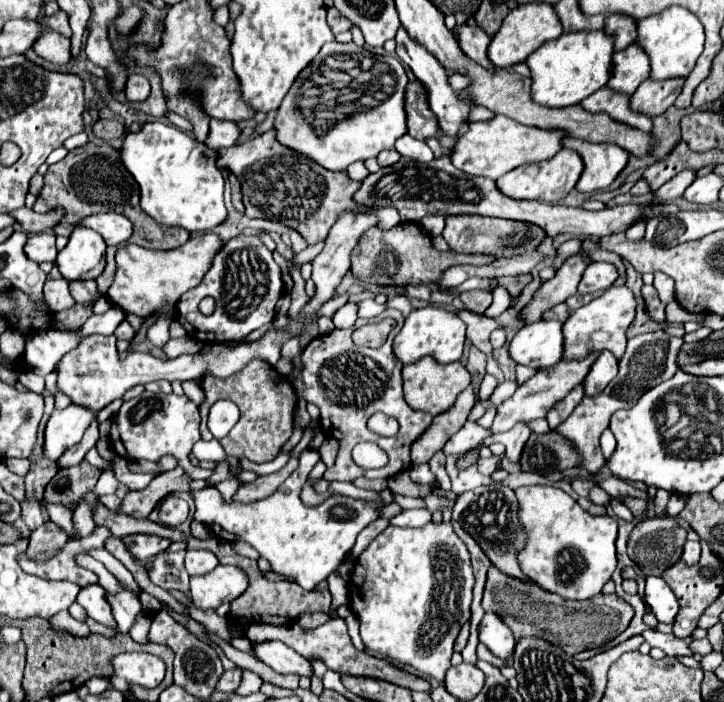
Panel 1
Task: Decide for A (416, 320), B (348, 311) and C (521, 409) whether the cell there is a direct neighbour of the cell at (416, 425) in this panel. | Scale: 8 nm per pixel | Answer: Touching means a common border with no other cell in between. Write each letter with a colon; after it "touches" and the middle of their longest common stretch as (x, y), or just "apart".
A: touches (397, 357)
B: touches (344, 328)
C: apart

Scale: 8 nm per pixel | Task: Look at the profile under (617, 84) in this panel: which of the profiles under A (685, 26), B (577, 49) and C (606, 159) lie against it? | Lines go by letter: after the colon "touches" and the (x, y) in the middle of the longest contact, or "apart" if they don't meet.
A: touches (647, 57)
B: touches (611, 68)
C: apart

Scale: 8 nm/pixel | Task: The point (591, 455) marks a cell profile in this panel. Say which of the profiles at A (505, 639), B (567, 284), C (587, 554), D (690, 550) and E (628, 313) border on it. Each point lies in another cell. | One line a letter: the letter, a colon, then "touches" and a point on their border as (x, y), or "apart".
A: apart
B: apart
C: apart
D: apart
E: touches (623, 351)

